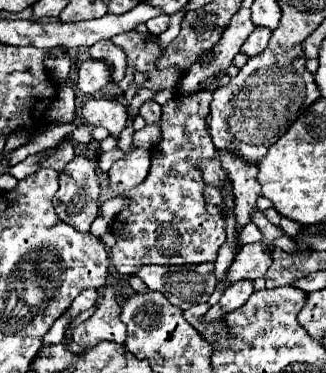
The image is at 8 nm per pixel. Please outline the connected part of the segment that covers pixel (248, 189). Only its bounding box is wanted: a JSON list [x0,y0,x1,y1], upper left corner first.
[218,152,262,252]

